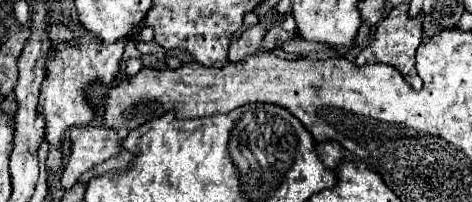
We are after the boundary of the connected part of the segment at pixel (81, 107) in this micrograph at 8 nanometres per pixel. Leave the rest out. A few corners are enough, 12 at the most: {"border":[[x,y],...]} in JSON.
{"border":[[80,23],[76,45],[46,57],[40,107],[50,143],[62,163],[60,139],[94,115],[84,87],[112,83],[130,39],[102,45]]}

